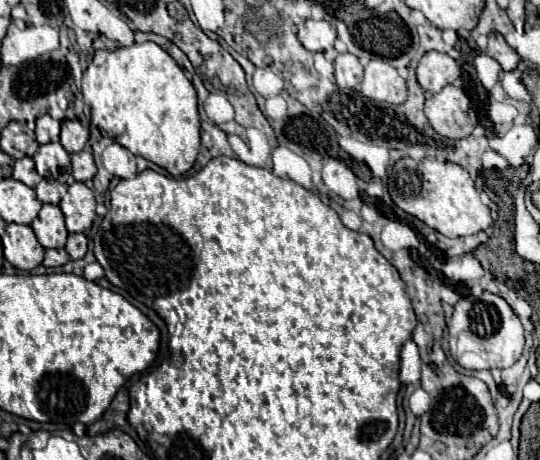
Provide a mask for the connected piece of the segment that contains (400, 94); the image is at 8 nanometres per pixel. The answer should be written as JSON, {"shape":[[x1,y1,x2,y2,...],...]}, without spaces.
{"shape":[[372,58,364,68,360,90,374,102,402,104,406,100,406,80,384,58]]}

